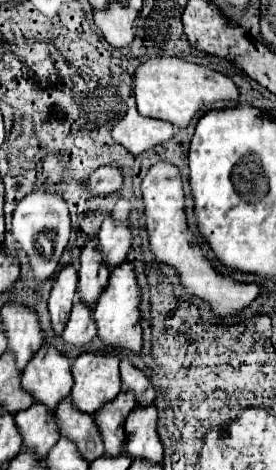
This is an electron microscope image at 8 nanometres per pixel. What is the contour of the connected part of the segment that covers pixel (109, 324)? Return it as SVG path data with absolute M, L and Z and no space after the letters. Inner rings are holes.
M127 261L121 267L111 271L109 285L103 291L99 303L93 309L93 317L97 323L97 337L111 349L127 349L133 355L141 351L141 311L139 311L139 287L135 281L133 265Z

